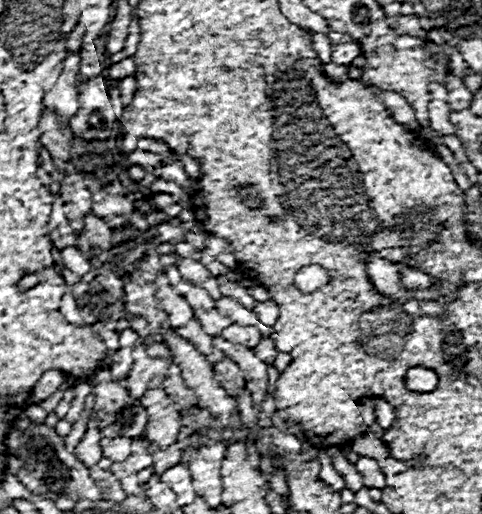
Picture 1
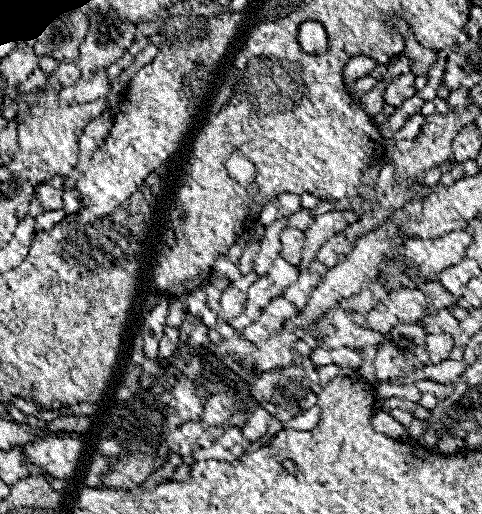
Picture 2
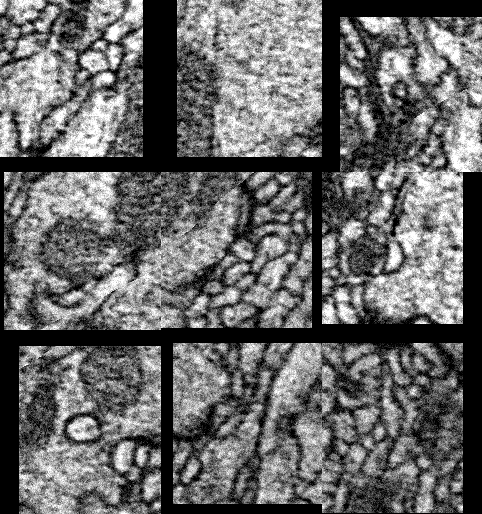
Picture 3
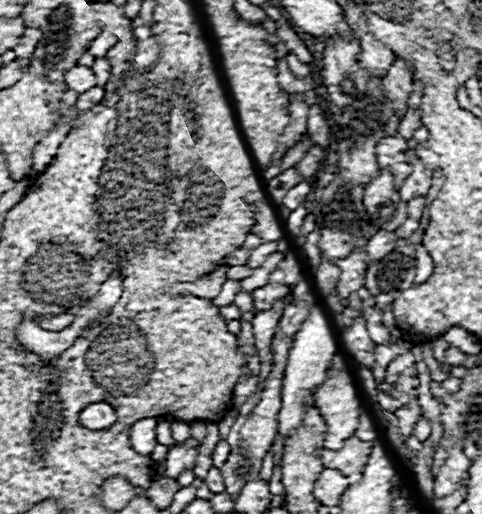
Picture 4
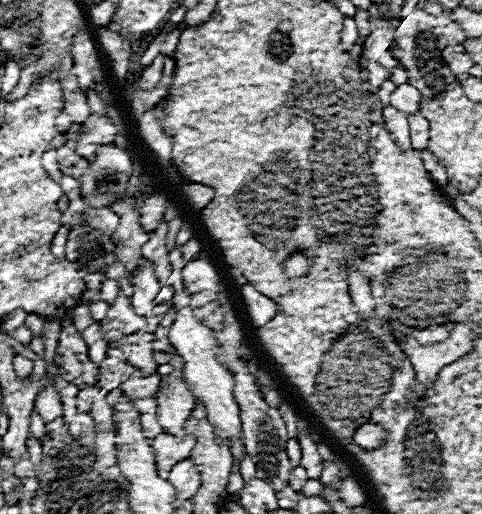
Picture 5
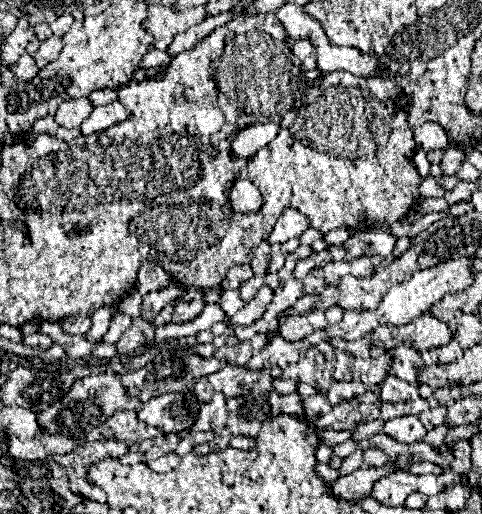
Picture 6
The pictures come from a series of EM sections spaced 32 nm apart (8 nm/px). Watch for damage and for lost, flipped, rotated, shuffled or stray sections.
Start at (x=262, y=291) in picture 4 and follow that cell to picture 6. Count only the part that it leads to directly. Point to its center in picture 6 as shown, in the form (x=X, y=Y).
(x=314, y=284)

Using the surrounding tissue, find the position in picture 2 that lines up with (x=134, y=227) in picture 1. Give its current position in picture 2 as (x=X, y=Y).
(x=202, y=371)

